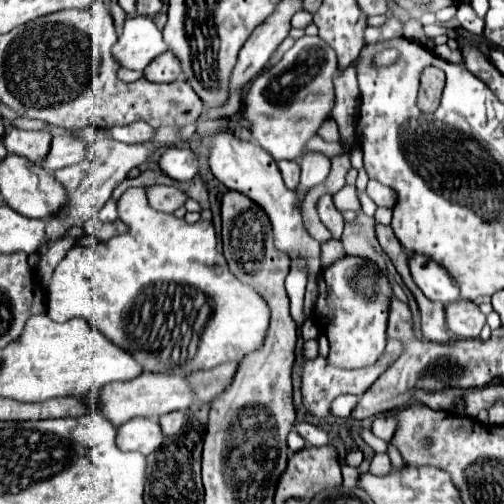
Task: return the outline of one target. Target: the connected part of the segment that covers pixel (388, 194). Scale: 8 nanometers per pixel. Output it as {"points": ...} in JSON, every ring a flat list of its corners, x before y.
{"points":[[368,181,366,193,370,195,370,199,376,201,378,207,394,207,396,193,390,187,386,187,386,185,378,183,378,181]]}

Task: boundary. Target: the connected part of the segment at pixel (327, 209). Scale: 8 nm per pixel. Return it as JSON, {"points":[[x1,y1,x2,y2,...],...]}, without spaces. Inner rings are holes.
{"points":[[324,195,324,197,318,201,318,213,320,213,322,223,324,223,324,225,328,227,328,231,332,233,332,237,334,237,334,239,340,239,342,227,344,227,344,219,342,219,342,213,334,207,330,195]]}

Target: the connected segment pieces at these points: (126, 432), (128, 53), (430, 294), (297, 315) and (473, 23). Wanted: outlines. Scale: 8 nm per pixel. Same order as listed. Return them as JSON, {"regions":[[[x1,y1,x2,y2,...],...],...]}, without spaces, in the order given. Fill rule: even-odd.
{"regions":[[[134,417,118,427,116,445,122,451,138,451,142,455,150,455,162,445,162,439,164,435,156,419]],[[128,17,114,45,114,59,124,69,144,71,148,63,166,49,168,45,164,43,162,31,150,17]],[[410,253,408,265,410,265,410,273,412,273,414,283,422,289,422,293,428,299,440,301,444,305,460,299,456,281,432,257,426,257,422,253]],[[292,261,290,265,290,275,286,277,286,291,290,297,290,313,298,325,298,329,304,323,304,313,302,313,302,301,304,301,304,287,306,287,306,273,304,273,304,263,302,261]],[[460,3,460,5,458,5,456,19,458,19,458,23,460,23,462,29,466,29,466,31,470,31,470,33,474,33,474,35,482,35,484,21,476,17,476,13,470,9,470,5]]]}

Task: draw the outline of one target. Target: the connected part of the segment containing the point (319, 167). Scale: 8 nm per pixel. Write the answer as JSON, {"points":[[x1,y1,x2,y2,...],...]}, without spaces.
{"points":[[306,153,306,157,300,157,300,167,302,167,302,179,298,187,298,197,302,199,306,189,312,185,318,185,324,181,330,173,330,159,322,157,322,153]]}

